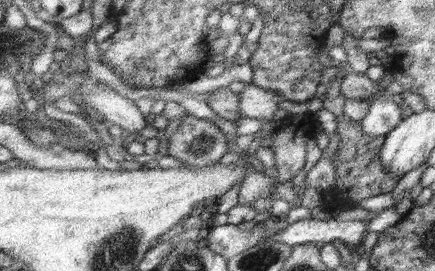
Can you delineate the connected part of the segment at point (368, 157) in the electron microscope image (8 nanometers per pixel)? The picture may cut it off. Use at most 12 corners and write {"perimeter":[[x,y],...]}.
{"perimeter":[[344,71],[322,108],[338,118],[335,184],[323,204],[333,211],[391,193],[401,179],[382,167],[385,136],[367,136],[343,112]]}

